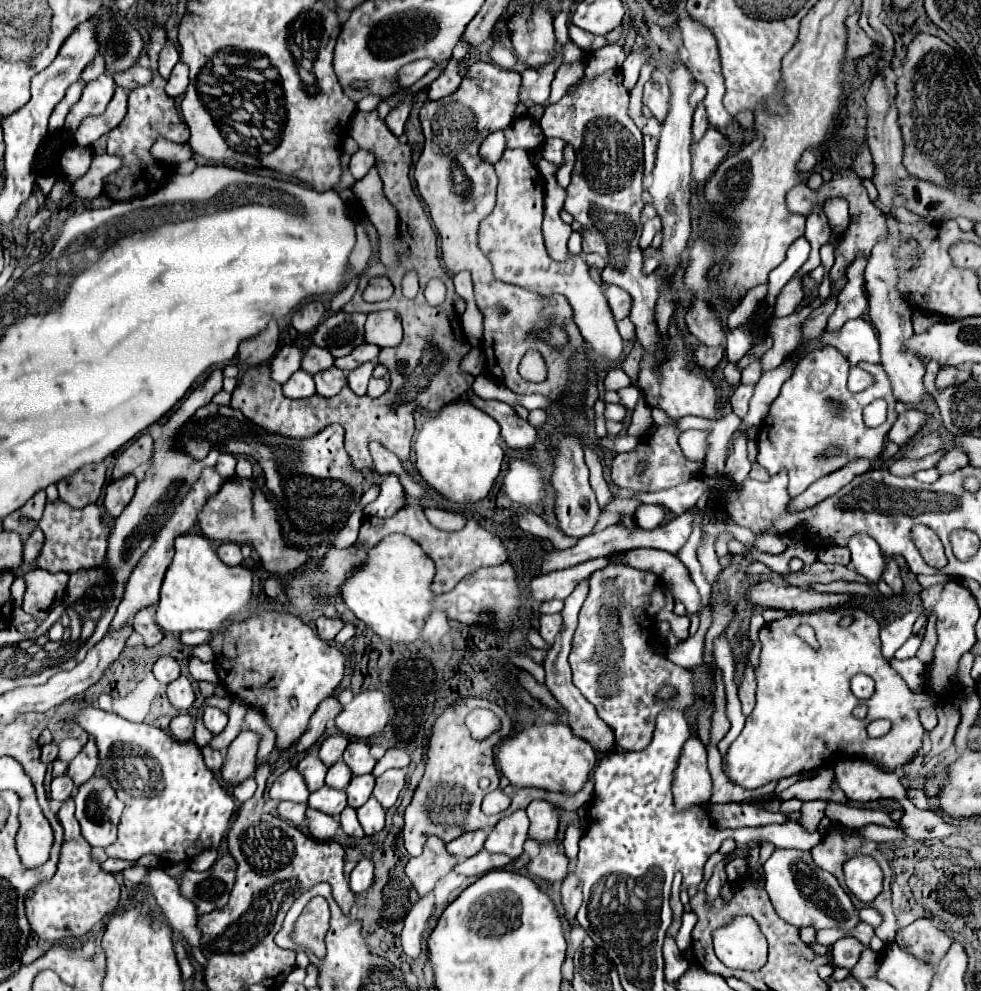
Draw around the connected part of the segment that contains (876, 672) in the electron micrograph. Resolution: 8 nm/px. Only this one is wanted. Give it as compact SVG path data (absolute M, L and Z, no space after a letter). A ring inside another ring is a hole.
M837 608L831 612L813 612L813 614L789 614L781 620L775 620L771 624L765 624L759 632L761 640L761 664L755 670L757 676L757 704L755 710L747 716L745 728L739 734L739 738L729 746L725 754L725 776L747 790L761 788L769 784L771 780L781 780L797 772L809 772L827 768L829 762L835 764L849 756L871 756L879 760L881 764L887 764L887 768L903 768L919 750L919 744L923 744L925 728L919 722L917 712L925 706L931 706L931 698L921 692L915 694L907 688L903 678L889 666L889 662L881 656L881 638L879 638L879 622L869 616L867 612L859 608ZM843 616L855 616L851 626L841 626L839 620ZM801 624L809 624L815 630L815 638L819 642L819 650L811 648L807 642L803 642L795 630ZM855 674L867 674L875 680L875 694L869 700L859 700L853 696L849 682ZM857 704L865 704L869 708L867 718L859 720L851 714L851 710ZM877 718L891 720L891 730L883 738L869 738L865 726Z

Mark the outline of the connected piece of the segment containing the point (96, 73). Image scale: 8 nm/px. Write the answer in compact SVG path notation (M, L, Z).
M99 54L99 56L95 56L95 60L83 70L83 82L93 82L93 80L97 80L101 74L105 74L105 58Z

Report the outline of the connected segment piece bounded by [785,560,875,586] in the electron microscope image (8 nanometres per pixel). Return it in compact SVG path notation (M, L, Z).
M813 562L811 566L803 566L801 572L795 572L791 576L785 576L787 584L793 586L805 586L809 582L835 582L835 580L845 580L845 582L857 582L857 584L867 584L867 586L875 586L875 582L865 580L863 576L859 576L851 566L841 566L841 564L823 564L823 562Z

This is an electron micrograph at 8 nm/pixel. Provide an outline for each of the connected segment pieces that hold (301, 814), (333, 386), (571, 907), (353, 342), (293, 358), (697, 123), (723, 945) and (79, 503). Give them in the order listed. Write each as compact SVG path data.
M281 802L279 804L279 816L287 822L293 822L295 826L305 822L305 812L307 812L307 804L295 804L295 802Z
M331 366L329 370L323 370L315 374L315 384L317 384L317 394L323 398L331 398L341 392L341 388L347 384L347 372Z
M571 870L567 874L567 878L563 880L563 888L561 888L561 896L563 896L563 906L565 906L565 918L569 920L569 924L573 924L577 908L581 906L583 894L581 894L581 882L575 874L575 870Z
M337 312L329 316L323 324L319 324L319 330L315 330L313 334L313 342L319 348L327 348L335 358L347 356L353 348L365 342L365 336L363 336L365 320L367 320L367 314Z
M293 344L283 346L271 360L271 378L277 380L279 384L285 384L291 378L291 374L301 368L301 358L303 358L301 348Z
M699 102L697 108L695 108L695 116L693 116L693 136L695 136L695 140L699 140L699 136L703 136L703 132L705 132L707 128L709 128L707 112L705 112L703 102Z
M751 916L733 920L713 932L717 958L731 970L755 972L767 962L767 940Z
M95 462L59 480L57 488L61 500L69 502L73 508L83 508L91 502L97 502L103 484L105 484L105 464Z

